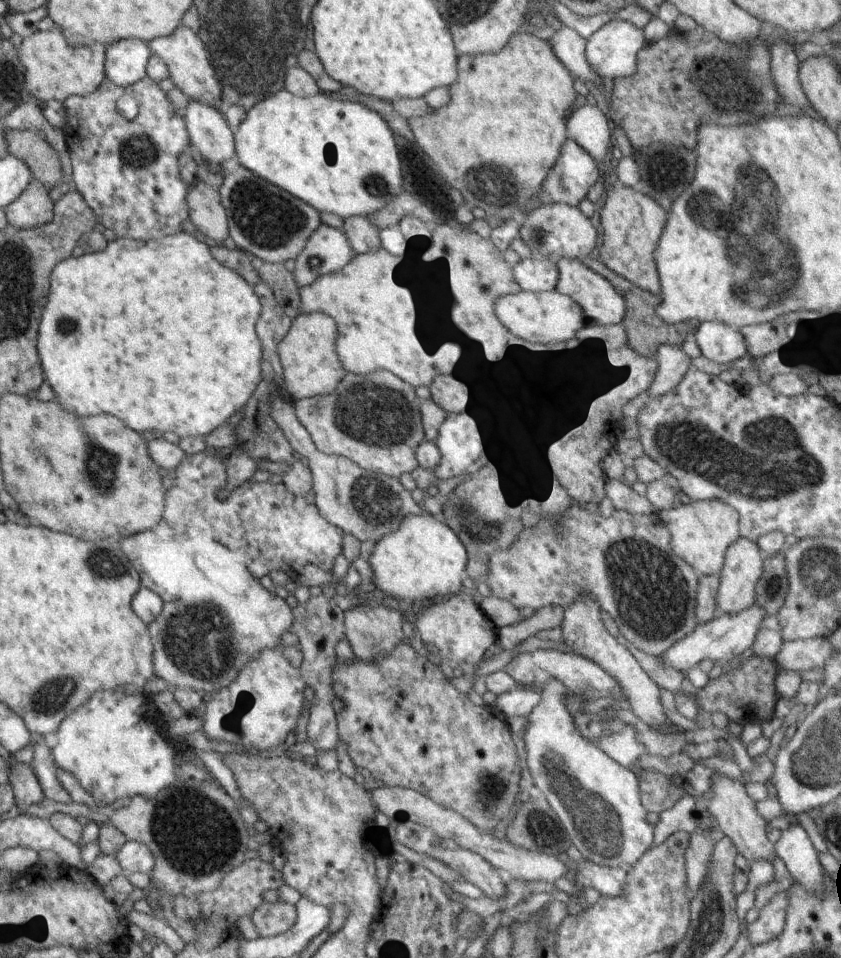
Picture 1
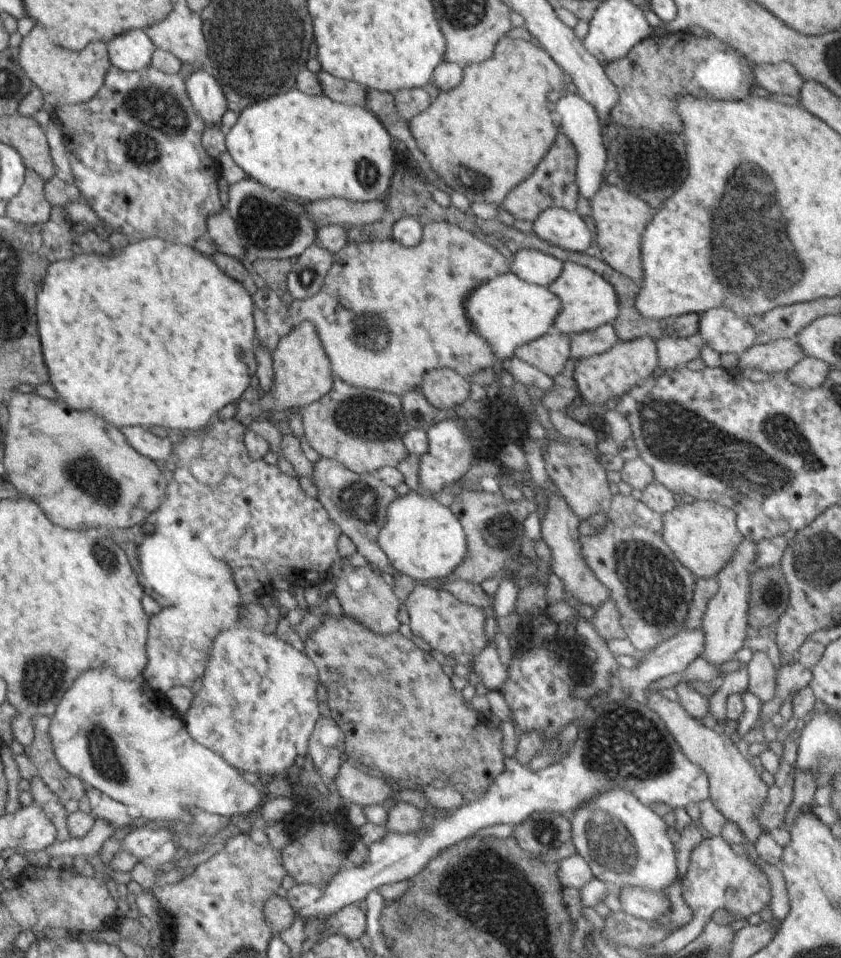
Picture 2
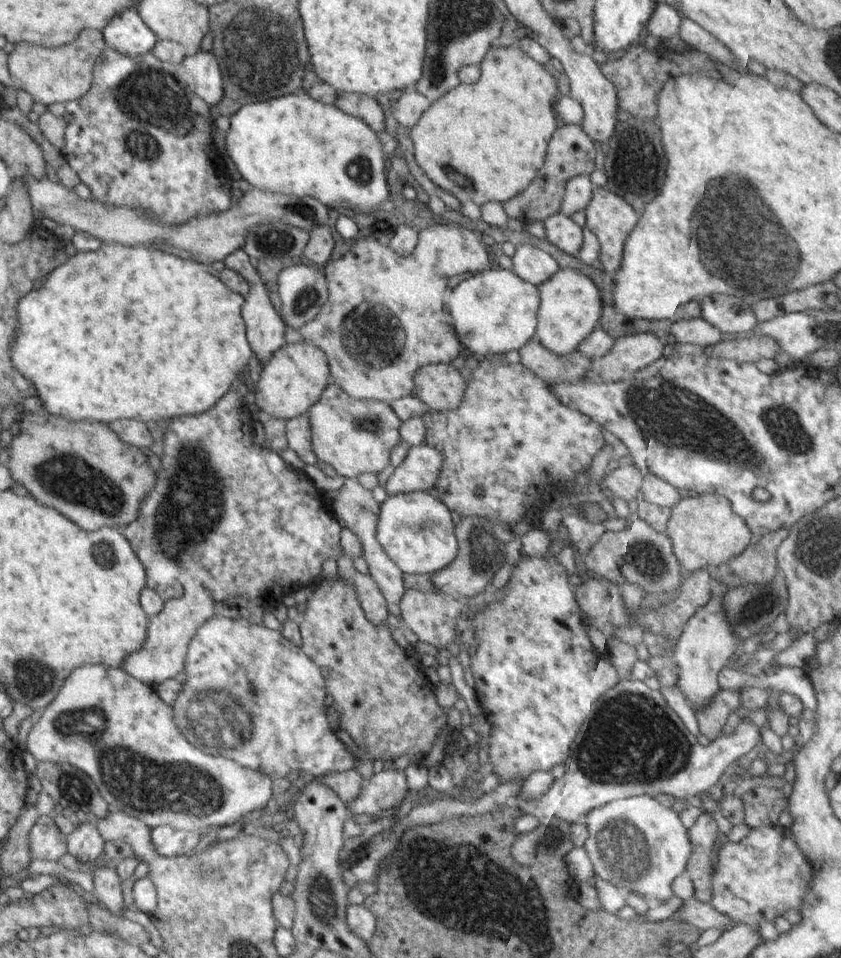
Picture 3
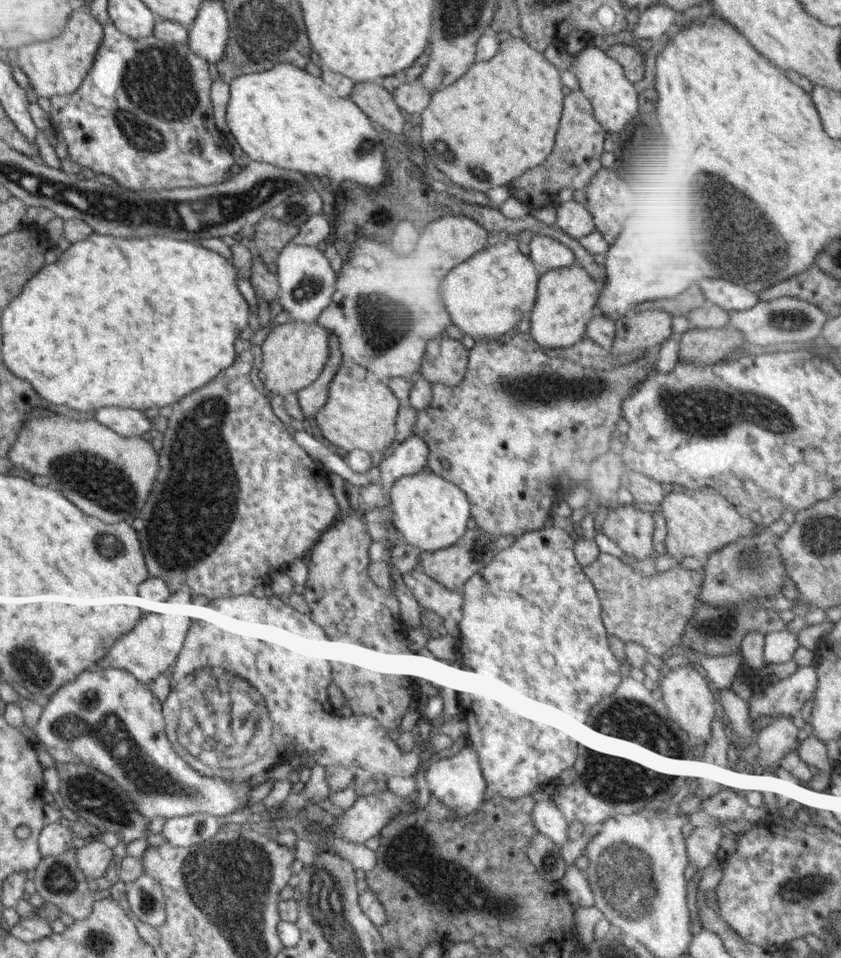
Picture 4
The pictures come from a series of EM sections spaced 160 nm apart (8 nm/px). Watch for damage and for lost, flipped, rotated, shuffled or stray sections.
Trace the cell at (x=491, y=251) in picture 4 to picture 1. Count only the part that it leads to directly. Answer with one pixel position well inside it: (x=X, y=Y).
(x=550, y=317)

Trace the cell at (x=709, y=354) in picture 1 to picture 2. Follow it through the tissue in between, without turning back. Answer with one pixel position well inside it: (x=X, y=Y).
(x=722, y=331)

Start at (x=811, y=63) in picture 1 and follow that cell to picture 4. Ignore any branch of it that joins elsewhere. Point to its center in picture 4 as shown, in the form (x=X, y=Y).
(x=838, y=118)

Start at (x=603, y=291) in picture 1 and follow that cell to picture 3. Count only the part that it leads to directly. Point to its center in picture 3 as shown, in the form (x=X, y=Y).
(x=570, y=309)

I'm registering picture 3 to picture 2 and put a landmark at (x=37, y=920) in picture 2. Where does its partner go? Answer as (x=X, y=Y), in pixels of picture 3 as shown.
(x=35, y=926)

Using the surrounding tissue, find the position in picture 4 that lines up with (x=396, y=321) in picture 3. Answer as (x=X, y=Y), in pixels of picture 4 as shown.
(x=400, y=308)

